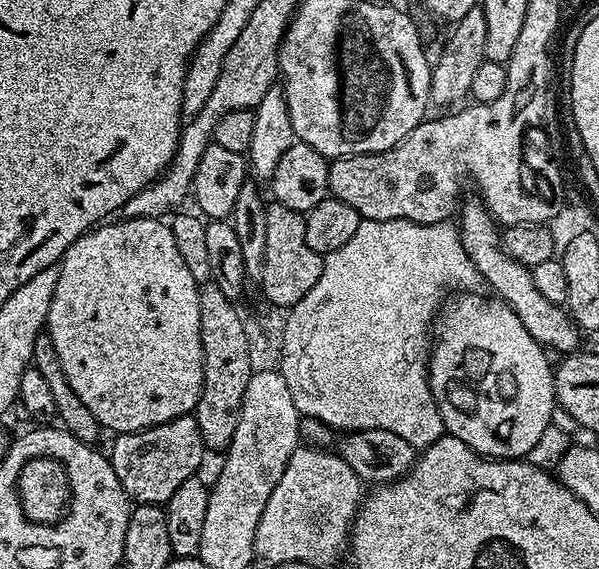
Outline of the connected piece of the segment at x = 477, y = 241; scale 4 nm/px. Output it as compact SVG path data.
M466 203L460 209L459 227L463 250L467 250L471 262L479 270L482 281L486 285L490 284L497 291L494 293L509 304L511 310L515 310L515 314L519 314L519 322L527 326L527 334L531 334L531 338L535 338L535 342L539 342L542 348L552 350L554 353L561 352L560 354L572 354L578 351L580 344L577 343L583 339L583 336L577 323L570 318L568 311L562 305L547 302L547 298L543 298L543 294L535 290L532 271L520 260L515 260L506 253L497 221L484 203L476 203L469 205Z

